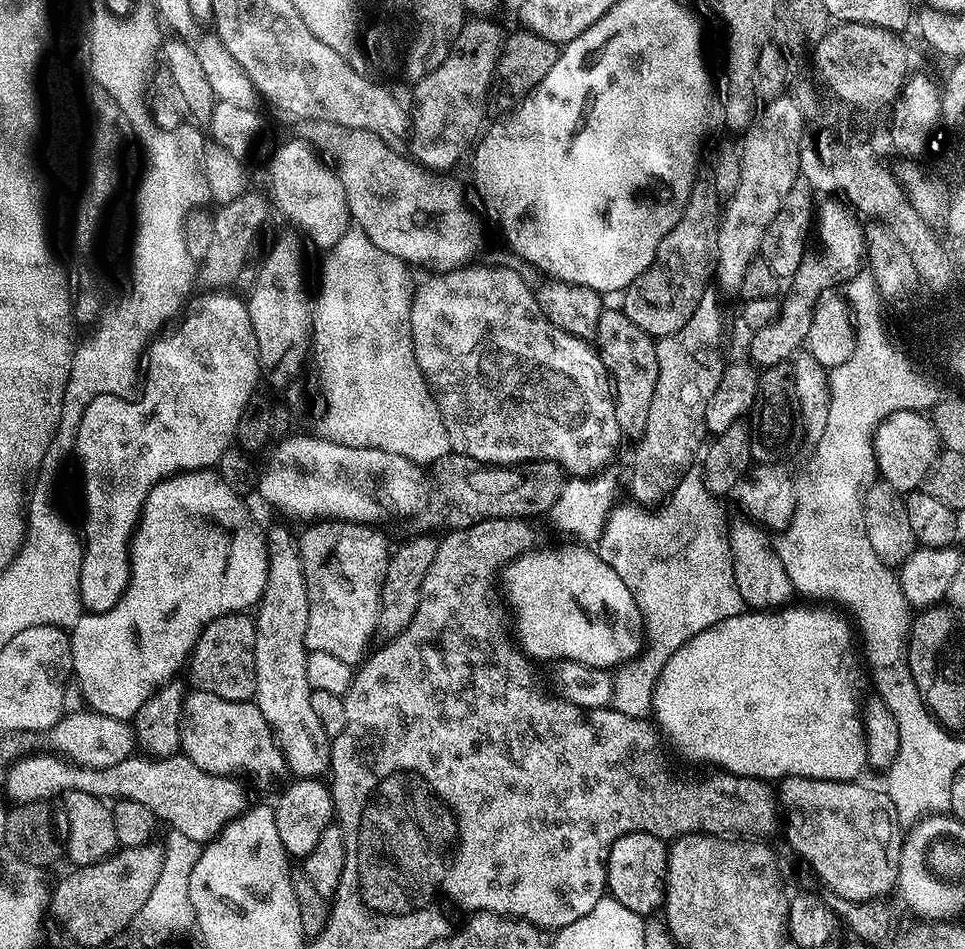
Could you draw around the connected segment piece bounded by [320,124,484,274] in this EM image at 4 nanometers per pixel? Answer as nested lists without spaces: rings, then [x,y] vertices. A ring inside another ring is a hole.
[[[325,124],[322,131],[324,137],[320,140],[320,148],[324,151],[324,156],[328,160],[332,160],[331,167],[334,169],[337,183],[340,184],[344,195],[344,201],[348,204],[348,215],[351,223],[355,225],[359,231],[364,232],[366,238],[370,238],[370,242],[374,242],[374,246],[378,250],[386,250],[386,254],[394,254],[394,258],[404,261],[409,266],[417,264],[420,268],[432,268],[433,273],[450,272],[453,268],[465,267],[469,262],[475,261],[476,256],[480,252],[480,247],[484,244],[484,228],[480,225],[478,217],[472,213],[470,205],[464,201],[464,192],[452,180],[447,180],[449,177],[444,174],[437,174],[435,171],[429,170],[416,163],[415,160],[407,155],[399,156],[396,152],[391,152],[388,149],[389,145],[382,138],[378,138],[374,134],[370,134],[370,130],[354,130],[353,128],[343,128],[337,124]]]

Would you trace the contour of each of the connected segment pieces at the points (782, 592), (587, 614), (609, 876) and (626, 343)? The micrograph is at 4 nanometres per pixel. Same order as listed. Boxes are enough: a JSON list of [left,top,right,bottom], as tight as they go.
[[727,520,795,611],[503,542,638,669],[606,834,669,918],[594,307,656,437]]

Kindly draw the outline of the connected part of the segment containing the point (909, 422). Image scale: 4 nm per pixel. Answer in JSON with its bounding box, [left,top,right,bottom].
[872,411,938,494]

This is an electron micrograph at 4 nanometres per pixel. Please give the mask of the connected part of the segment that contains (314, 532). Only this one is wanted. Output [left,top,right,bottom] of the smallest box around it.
[300,520,390,665]

